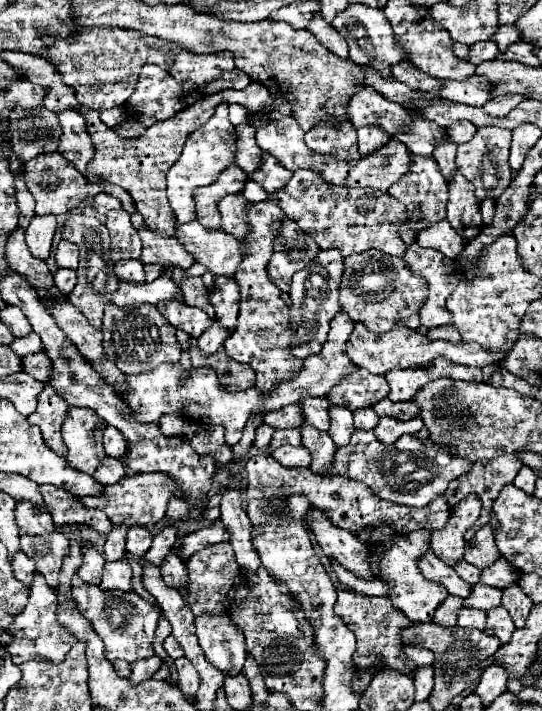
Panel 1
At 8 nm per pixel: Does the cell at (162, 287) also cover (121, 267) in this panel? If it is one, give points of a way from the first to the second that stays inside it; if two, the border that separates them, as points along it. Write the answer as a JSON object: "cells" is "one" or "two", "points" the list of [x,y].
{"cells":"two","points":[[119,280],[126,280],[127,282],[134,283],[145,282]]}

